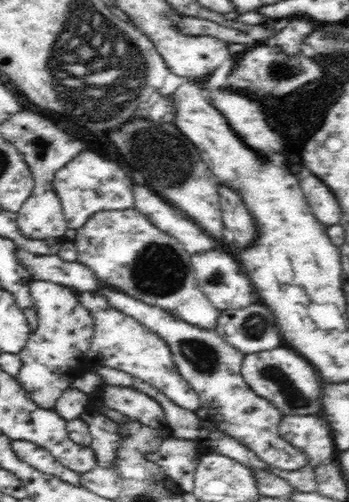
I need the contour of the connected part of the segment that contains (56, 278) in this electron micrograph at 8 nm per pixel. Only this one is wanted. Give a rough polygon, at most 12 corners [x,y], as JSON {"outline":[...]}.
{"outline":[[58,254],[16,258],[34,280],[77,293],[104,286],[88,266]]}

